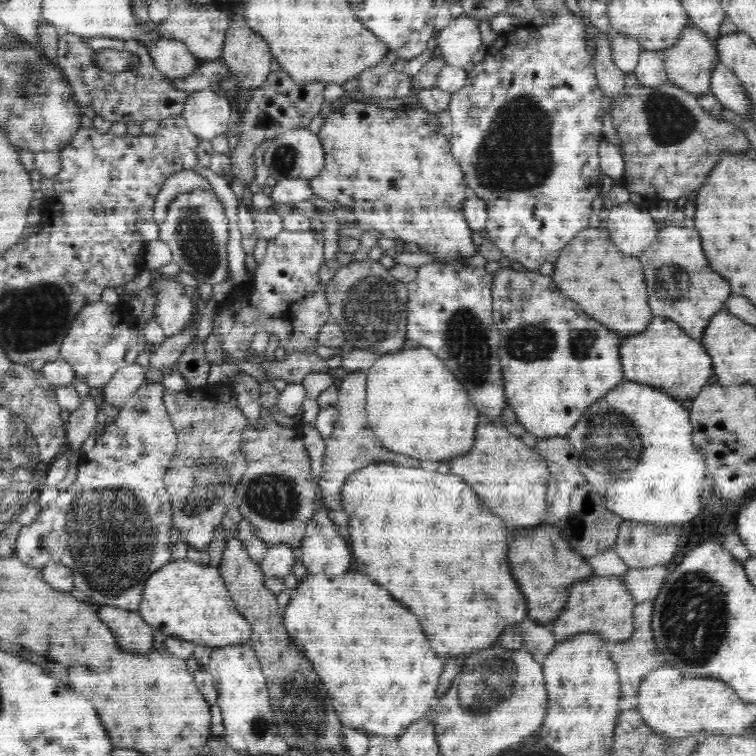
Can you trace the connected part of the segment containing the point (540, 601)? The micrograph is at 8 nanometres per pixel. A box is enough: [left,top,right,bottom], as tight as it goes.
[508,525,594,625]

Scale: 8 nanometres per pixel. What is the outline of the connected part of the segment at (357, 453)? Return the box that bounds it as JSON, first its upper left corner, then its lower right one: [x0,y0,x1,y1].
[320,371,422,510]

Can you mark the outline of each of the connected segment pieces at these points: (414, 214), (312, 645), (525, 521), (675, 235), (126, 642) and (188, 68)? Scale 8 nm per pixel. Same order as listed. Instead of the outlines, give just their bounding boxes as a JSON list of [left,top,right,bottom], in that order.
[[309,101,478,263],[283,572,444,740],[450,422,548,526],[639,223,731,342],[97,606,153,654],[146,38,202,79]]

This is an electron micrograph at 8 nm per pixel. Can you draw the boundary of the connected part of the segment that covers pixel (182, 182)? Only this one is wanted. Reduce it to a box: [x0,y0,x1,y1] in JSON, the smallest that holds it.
[153,170,211,224]

